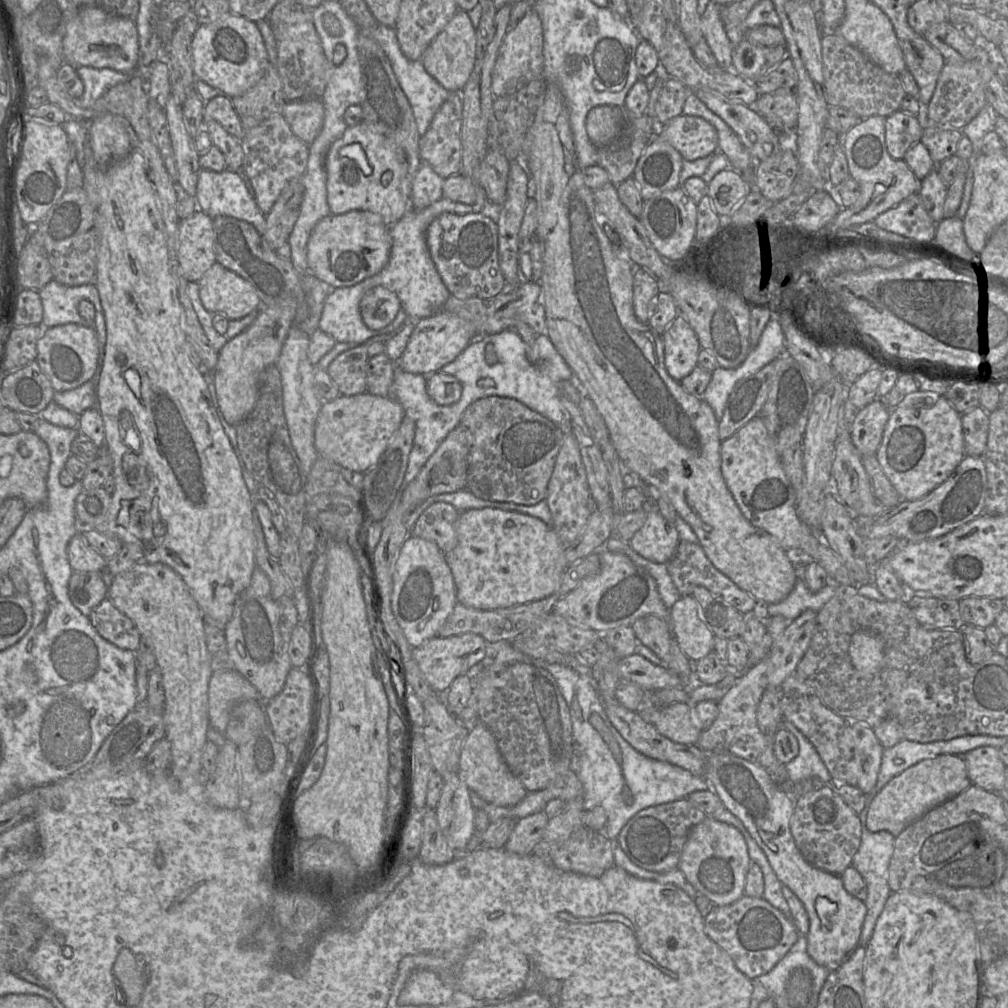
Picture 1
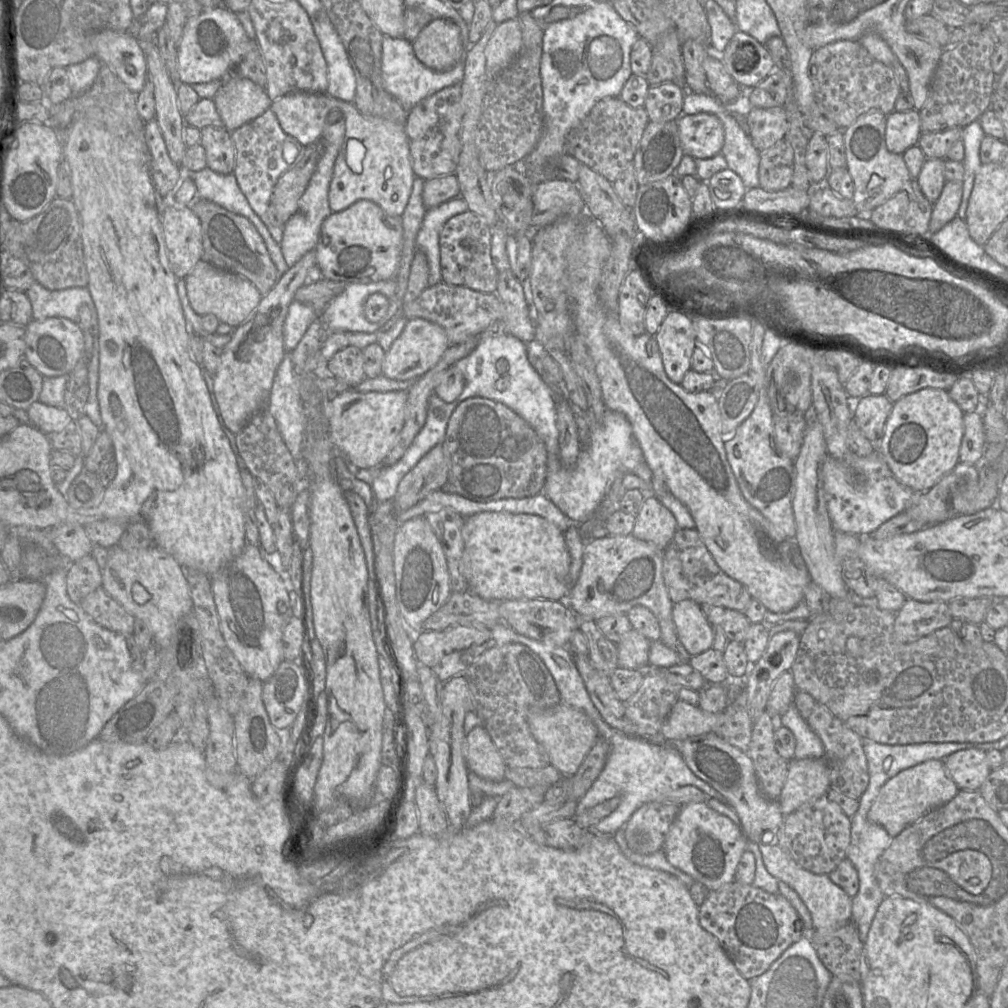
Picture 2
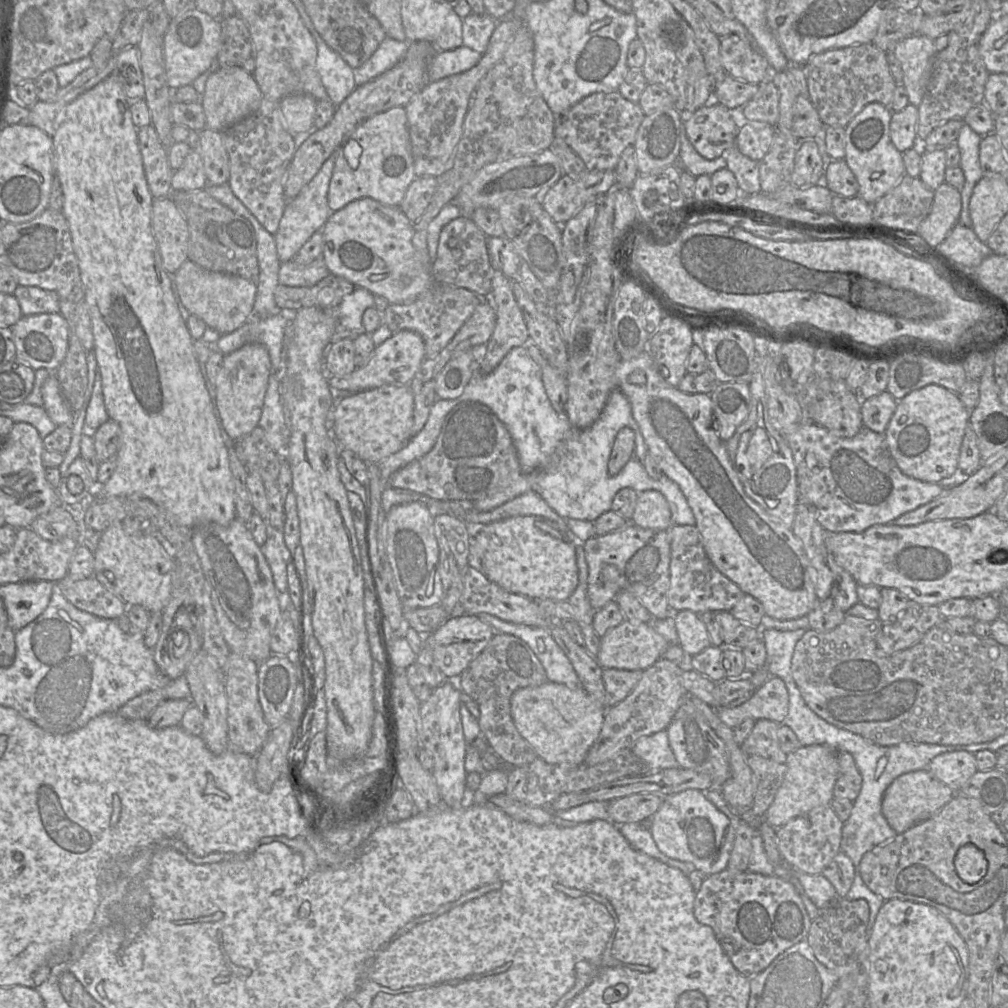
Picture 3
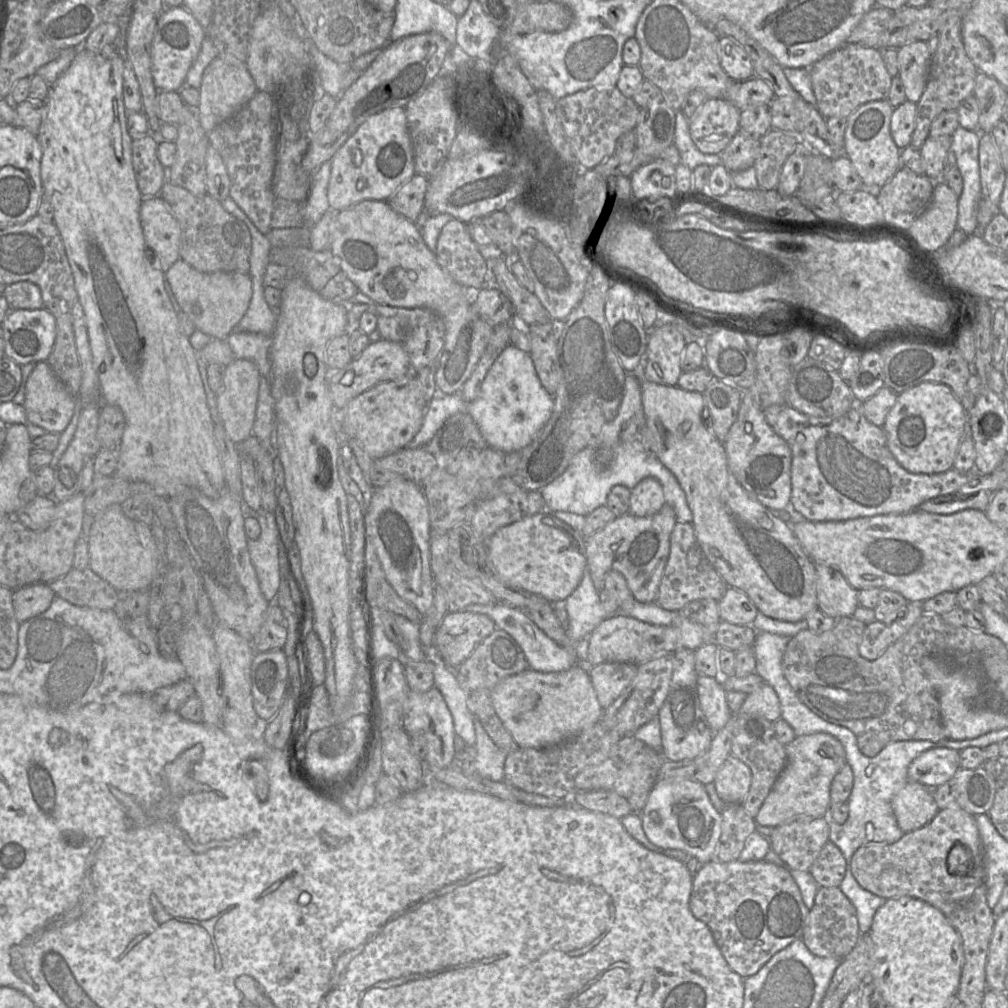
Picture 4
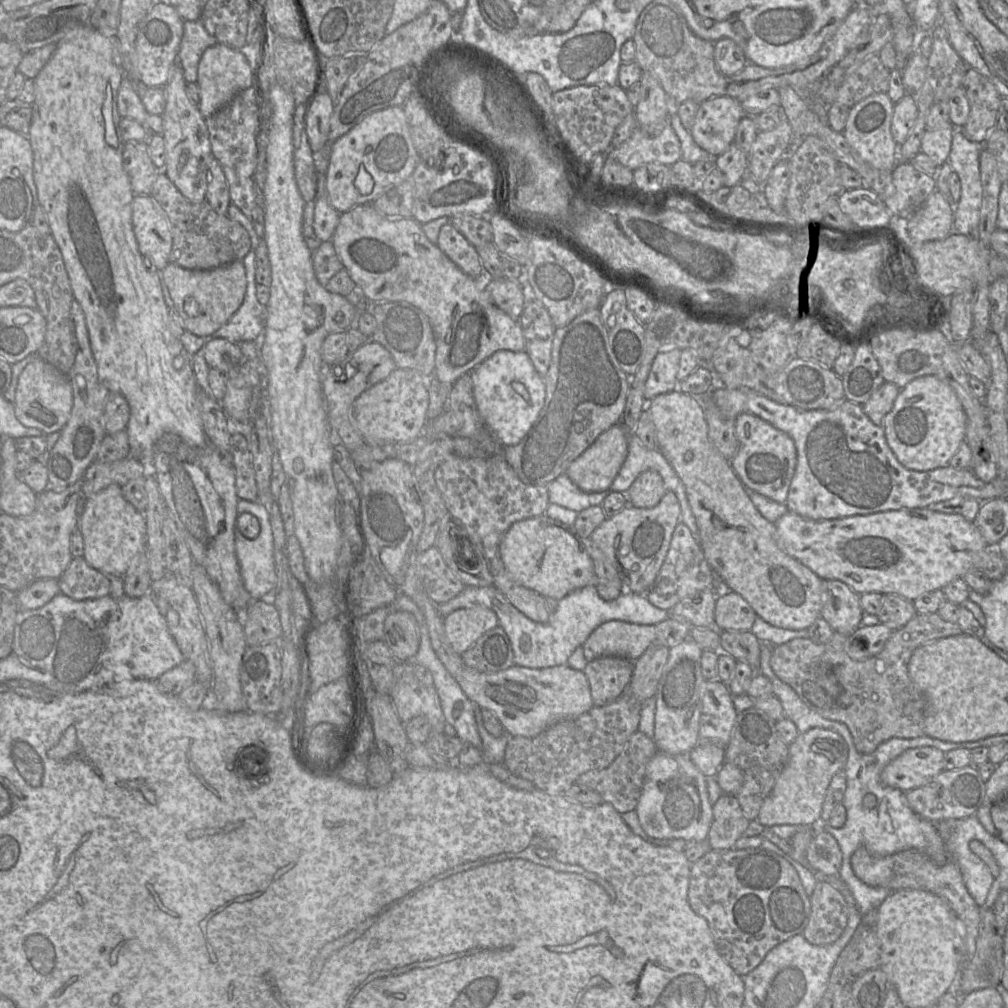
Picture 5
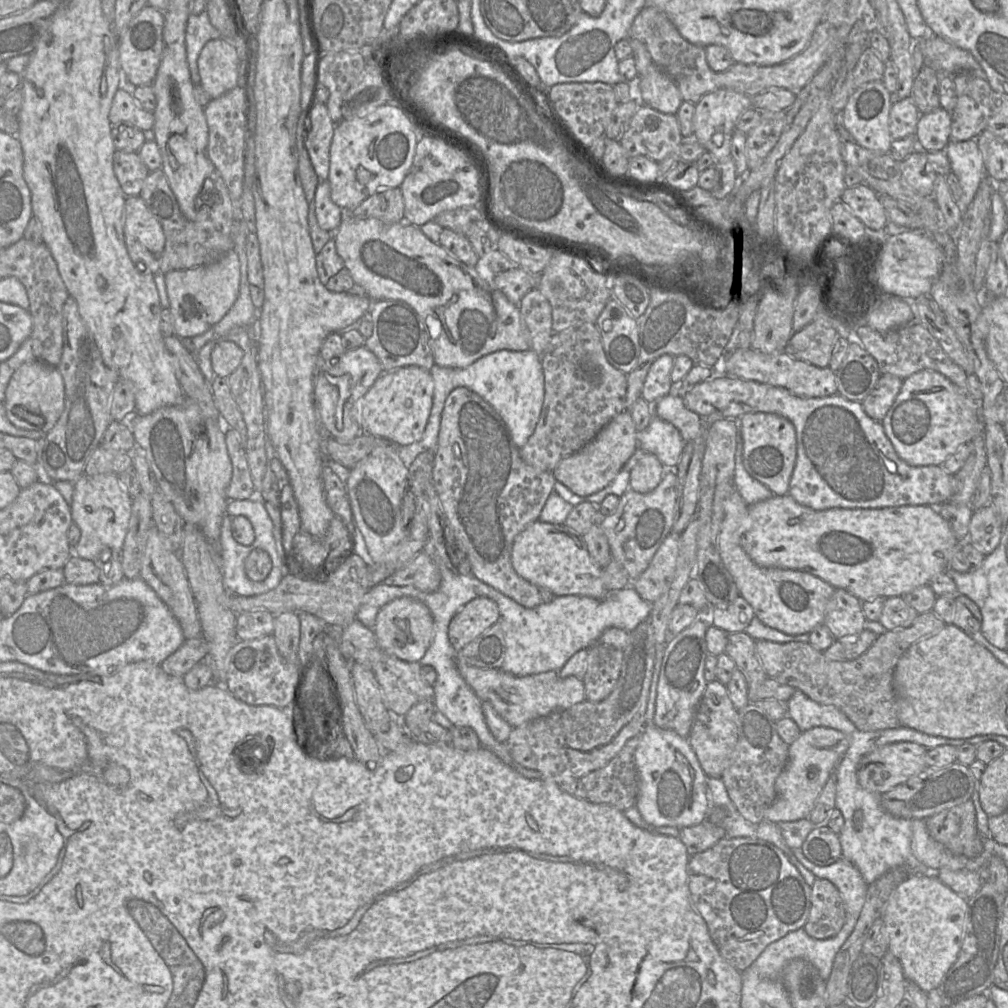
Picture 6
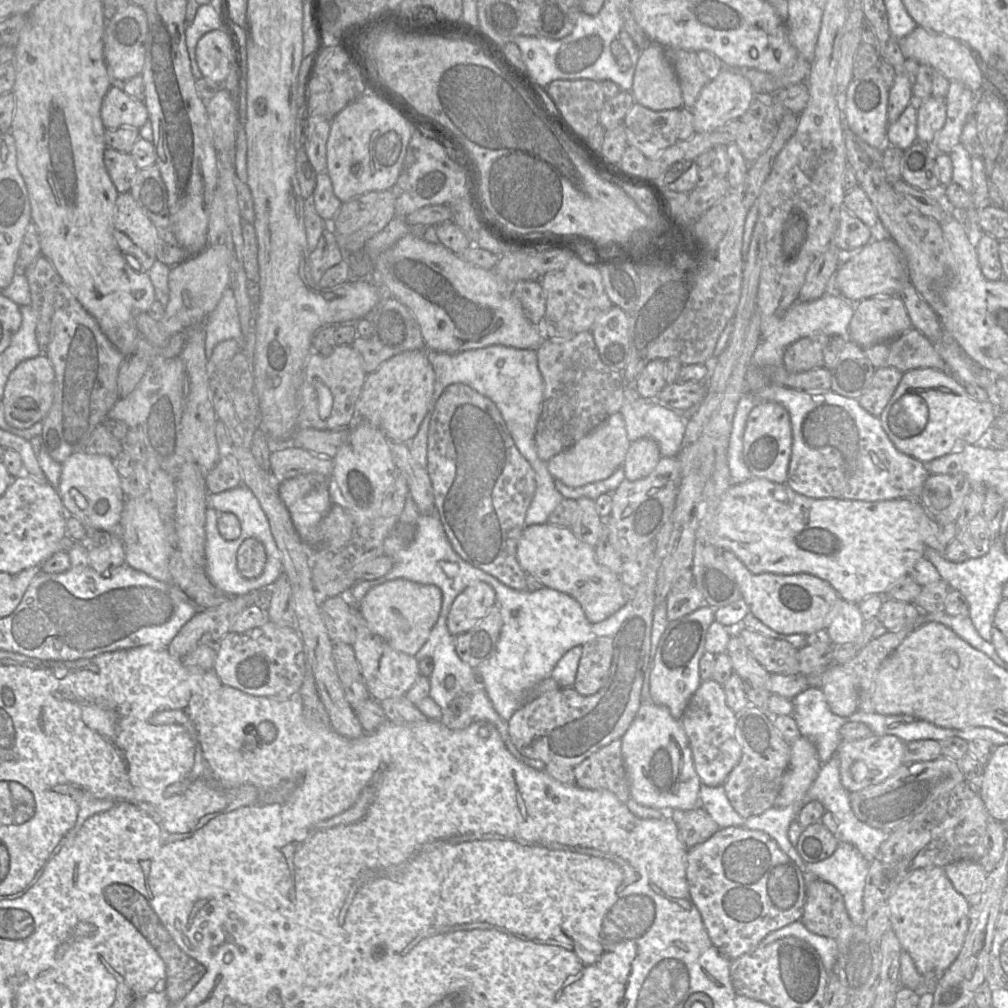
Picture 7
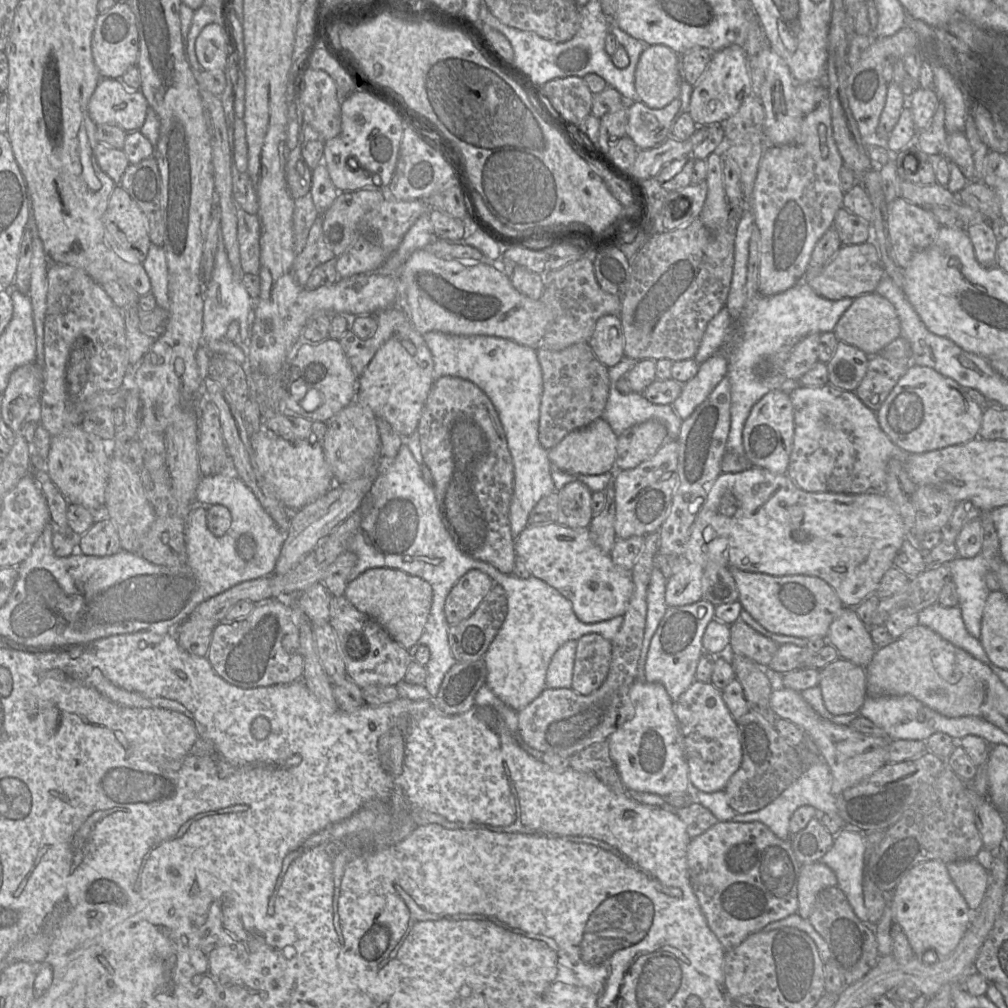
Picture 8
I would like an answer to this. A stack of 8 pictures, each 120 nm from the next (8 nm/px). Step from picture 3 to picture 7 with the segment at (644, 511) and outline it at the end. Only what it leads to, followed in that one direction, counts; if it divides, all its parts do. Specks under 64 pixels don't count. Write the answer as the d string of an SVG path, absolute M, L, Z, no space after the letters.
M640 438L631 442L623 470L629 481L647 477L657 466L661 458L658 444L650 438Z

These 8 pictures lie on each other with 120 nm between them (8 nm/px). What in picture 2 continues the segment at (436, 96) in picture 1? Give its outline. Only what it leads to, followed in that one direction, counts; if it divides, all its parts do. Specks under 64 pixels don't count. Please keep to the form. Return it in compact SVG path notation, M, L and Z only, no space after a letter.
M383 36L381 71L383 85L395 97L404 110L409 112L424 98L452 85L461 84L464 76L464 58L447 71L434 71L423 65L415 56L412 43L403 38Z

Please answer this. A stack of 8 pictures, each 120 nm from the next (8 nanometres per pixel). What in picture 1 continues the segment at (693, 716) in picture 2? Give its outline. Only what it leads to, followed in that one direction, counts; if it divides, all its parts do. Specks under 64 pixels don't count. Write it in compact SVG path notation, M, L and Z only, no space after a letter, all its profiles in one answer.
M683 702L673 703L656 711L653 724L660 734L684 745L697 744L702 732L693 724L692 706Z

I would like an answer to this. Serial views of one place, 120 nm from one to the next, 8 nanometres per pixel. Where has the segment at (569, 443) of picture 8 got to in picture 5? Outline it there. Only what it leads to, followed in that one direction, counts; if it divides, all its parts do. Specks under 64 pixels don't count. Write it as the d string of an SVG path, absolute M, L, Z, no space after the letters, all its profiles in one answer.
M622 423L611 426L600 434L566 469L565 473L582 491L603 492L610 488L628 455L628 431Z

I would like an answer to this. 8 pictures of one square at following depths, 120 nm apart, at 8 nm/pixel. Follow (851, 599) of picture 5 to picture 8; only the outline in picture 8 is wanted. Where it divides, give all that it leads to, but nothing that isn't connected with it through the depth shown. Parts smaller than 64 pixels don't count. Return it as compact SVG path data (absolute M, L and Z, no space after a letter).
M844 607L834 618L827 634L827 643L835 647L839 653L839 658L848 660L865 669L877 649L871 639L869 627L861 621L852 607Z

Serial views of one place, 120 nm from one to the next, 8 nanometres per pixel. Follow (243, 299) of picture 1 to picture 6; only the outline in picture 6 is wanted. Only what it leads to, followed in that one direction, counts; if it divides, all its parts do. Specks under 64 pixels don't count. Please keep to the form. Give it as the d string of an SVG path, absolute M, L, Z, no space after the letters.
M232 249L213 263L191 269L172 270L164 278L174 335L180 339L192 338L218 323L236 301L240 286L239 258Z

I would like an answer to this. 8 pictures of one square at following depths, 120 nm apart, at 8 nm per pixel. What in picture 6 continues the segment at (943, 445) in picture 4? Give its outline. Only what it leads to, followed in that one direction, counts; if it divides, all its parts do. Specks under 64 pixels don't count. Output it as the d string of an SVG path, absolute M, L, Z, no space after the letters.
M930 369L916 372L903 380L900 392L881 423L897 455L911 466L941 466L961 445L969 444L980 434L984 435L979 403L970 395L961 393L944 375Z

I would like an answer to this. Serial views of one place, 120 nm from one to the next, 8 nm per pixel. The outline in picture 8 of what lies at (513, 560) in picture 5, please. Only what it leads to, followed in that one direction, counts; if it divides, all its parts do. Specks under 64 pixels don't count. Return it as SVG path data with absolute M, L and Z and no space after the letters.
M557 522L527 526L515 539L515 552L532 576L558 590L572 603L573 611L584 623L596 623L623 616L633 592L631 572L615 565L609 554L604 553L593 541L589 527L574 529Z

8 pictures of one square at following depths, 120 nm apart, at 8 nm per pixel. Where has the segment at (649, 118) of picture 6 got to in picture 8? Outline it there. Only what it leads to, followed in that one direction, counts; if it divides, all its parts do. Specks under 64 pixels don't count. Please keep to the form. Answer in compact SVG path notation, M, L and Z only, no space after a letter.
M680 98L661 109L652 109L641 101L627 102L626 135L639 150L651 149L671 136L681 106Z

